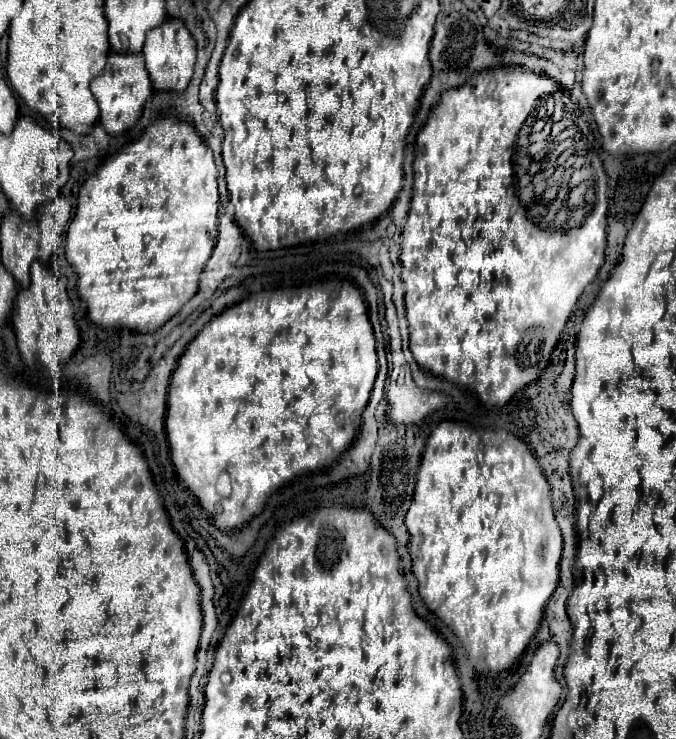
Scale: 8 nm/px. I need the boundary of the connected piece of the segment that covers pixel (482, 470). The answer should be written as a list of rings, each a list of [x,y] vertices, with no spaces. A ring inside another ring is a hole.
[[[443,420],[432,430],[432,434],[426,440],[426,448],[422,454],[420,470],[416,474],[416,488],[414,488],[414,500],[406,514],[406,524],[410,532],[410,554],[414,560],[414,574],[420,582],[420,594],[426,606],[446,624],[452,628],[452,632],[460,638],[464,648],[468,650],[468,656],[472,660],[474,670],[478,672],[480,679],[500,674],[504,670],[510,670],[512,664],[518,660],[518,656],[526,650],[530,638],[534,636],[548,598],[552,596],[556,584],[558,584],[558,572],[560,572],[560,556],[562,556],[562,534],[554,518],[552,508],[552,492],[550,484],[542,472],[542,466],[532,452],[532,448],[522,440],[516,438],[510,432],[503,429],[492,430],[478,428],[474,430],[465,424],[452,420]]]

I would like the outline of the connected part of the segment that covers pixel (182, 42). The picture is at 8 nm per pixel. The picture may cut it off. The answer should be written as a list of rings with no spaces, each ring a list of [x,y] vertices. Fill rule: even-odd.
[[[168,18],[168,22],[154,28],[154,32],[148,34],[148,40],[146,40],[142,52],[146,56],[148,76],[156,90],[182,92],[188,86],[188,82],[192,78],[194,60],[196,60],[196,40],[192,40],[192,34],[188,32],[188,26],[184,24],[184,20]]]

